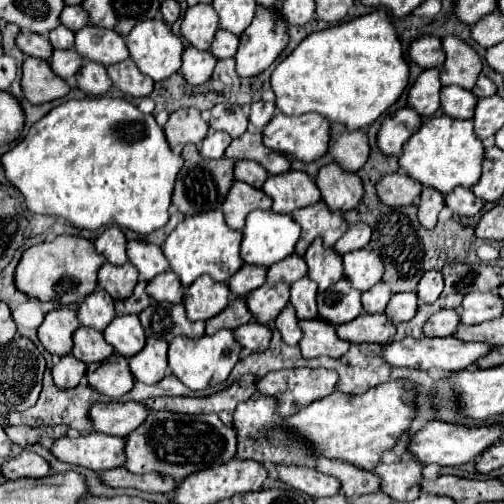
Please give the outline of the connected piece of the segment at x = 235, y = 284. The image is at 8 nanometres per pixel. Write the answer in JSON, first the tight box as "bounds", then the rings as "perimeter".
{"bounds":[229,264,267,296],"perimeter":[[[243,264],[241,270],[229,280],[229,288],[235,296],[247,296],[255,288],[263,286],[267,278],[267,268],[259,268],[257,264]]]}

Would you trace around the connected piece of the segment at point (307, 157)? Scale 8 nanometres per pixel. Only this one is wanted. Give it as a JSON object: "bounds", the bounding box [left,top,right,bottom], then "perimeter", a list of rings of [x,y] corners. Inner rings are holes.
{"bounds":[263,114,331,162],"perimeter":[[[275,114],[263,128],[263,144],[275,152],[289,154],[301,162],[313,162],[327,154],[331,122],[319,114],[285,116]]]}

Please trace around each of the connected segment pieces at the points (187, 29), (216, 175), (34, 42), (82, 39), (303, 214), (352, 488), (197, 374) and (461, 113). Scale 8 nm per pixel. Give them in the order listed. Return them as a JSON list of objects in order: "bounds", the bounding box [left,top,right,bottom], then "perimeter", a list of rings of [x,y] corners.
[{"bounds":[181,4,219,50],"perimeter":[[[195,4],[185,12],[185,18],[181,24],[181,34],[191,46],[195,46],[199,50],[209,50],[217,28],[219,28],[219,18],[217,18],[217,12],[213,10],[213,6]]]},{"bounds":[173,144,235,216],"perimeter":[[[187,144],[181,154],[185,158],[185,164],[179,172],[179,178],[177,178],[175,190],[173,190],[173,204],[177,206],[177,210],[183,212],[185,216],[191,216],[191,214],[199,214],[199,212],[219,208],[225,202],[227,192],[229,192],[229,188],[235,180],[233,178],[235,160],[229,160],[229,158],[219,158],[219,160],[203,158],[199,154],[197,144]]]},{"bounds":[17,32,53,60],"perimeter":[[[21,32],[17,36],[17,46],[23,50],[25,56],[33,56],[33,58],[41,58],[41,60],[49,60],[53,54],[51,42],[45,36],[33,34],[33,32]]]},{"bounds":[75,24,129,66],"perimeter":[[[91,24],[75,34],[75,50],[81,56],[99,62],[103,66],[123,62],[125,58],[129,58],[125,40],[115,30],[107,30]]]},{"bounds":[291,202,349,256],"perimeter":[[[317,202],[313,206],[307,206],[307,208],[301,208],[301,210],[295,210],[291,214],[303,228],[303,234],[301,234],[301,240],[297,242],[297,248],[295,248],[295,254],[299,256],[305,256],[305,250],[309,248],[309,244],[315,240],[315,238],[323,238],[323,246],[327,248],[333,248],[333,244],[347,232],[349,224],[345,220],[345,214],[341,212],[335,212],[335,210],[329,210],[325,202]]]},{"bounds":[315,458,379,498],"perimeter":[[[319,458],[315,468],[323,474],[339,478],[341,494],[345,494],[347,498],[363,496],[363,494],[371,494],[371,492],[379,490],[379,478],[375,478],[375,474],[363,472],[361,468],[355,468],[351,464],[343,464],[339,460]]]},{"bounds":[169,330,243,390],"perimeter":[[[221,330],[213,336],[205,334],[201,338],[179,336],[169,344],[169,368],[187,388],[203,390],[207,386],[219,386],[229,378],[233,366],[239,362],[241,350],[243,348],[235,340],[233,330]]]},{"bounds":[441,86,477,118],"perimeter":[[[445,86],[441,90],[441,108],[451,118],[473,118],[477,96],[471,90],[459,86]]]}]

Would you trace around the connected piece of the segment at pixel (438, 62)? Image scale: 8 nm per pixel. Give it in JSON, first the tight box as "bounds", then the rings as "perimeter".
{"bounds":[409,36,445,68],"perimeter":[[[419,36],[409,46],[409,56],[421,68],[443,66],[445,52],[443,52],[443,46],[441,46],[441,38],[437,38],[437,36]]]}

